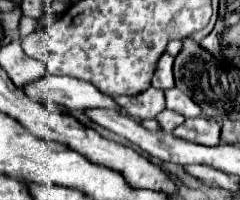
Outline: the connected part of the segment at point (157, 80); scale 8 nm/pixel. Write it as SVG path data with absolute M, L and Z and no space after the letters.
M164 52L164 54L160 56L160 62L156 62L156 74L154 74L154 78L152 78L152 86L154 86L154 88L164 90L164 88L172 88L172 86L174 86L172 62L174 62L174 58L172 58L168 52Z

